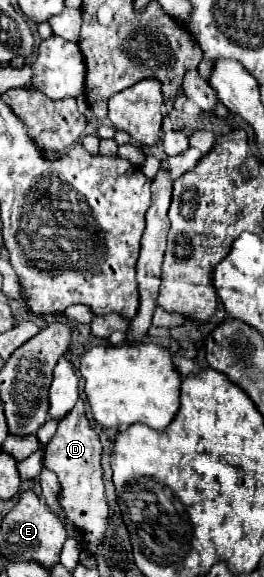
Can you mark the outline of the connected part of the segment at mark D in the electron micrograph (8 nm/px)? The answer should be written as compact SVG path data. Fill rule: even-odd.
M78 401L70 415L66 415L58 423L56 435L50 439L50 443L44 447L44 465L58 475L60 483L60 507L70 523L80 531L80 539L84 543L84 549L94 555L98 545L104 545L106 529L108 529L108 501L104 495L104 483L102 483L102 443L94 429L90 427L90 421L84 413L84 403Z

